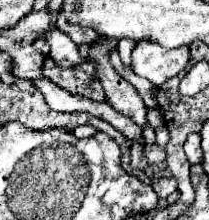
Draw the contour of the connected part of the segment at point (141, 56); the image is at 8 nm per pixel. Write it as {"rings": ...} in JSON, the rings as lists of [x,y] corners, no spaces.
{"rings":[[[140,41],[132,53],[130,67],[138,77],[146,77],[158,87],[168,79],[176,77],[180,71],[184,71],[188,61],[190,61],[188,45],[164,49],[154,41]]]}

